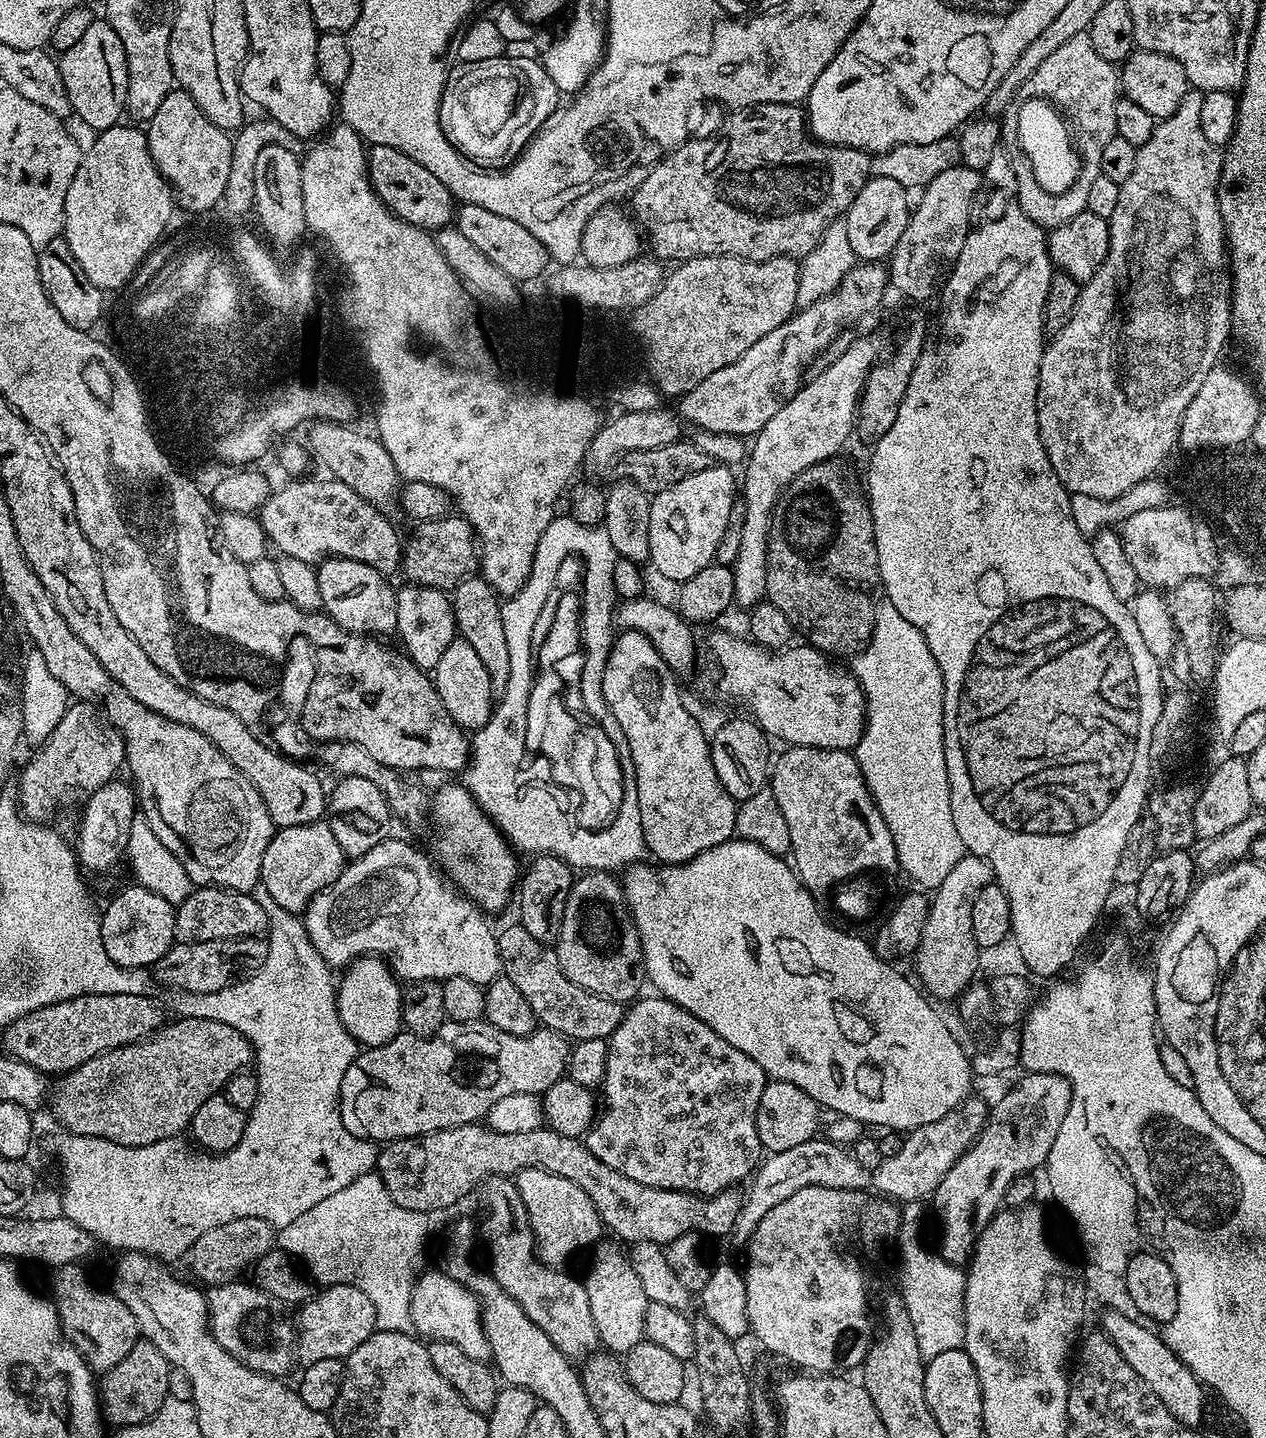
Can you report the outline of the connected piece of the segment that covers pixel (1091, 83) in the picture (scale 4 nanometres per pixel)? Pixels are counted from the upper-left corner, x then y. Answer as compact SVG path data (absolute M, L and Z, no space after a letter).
M1083 32L1074 34L1074 38L1070 38L1068 42L1062 42L1062 46L1058 46L1058 50L1054 50L1034 70L1026 88L1027 91L1032 91L1029 93L1033 97L1047 100L1063 113L1070 125L1076 150L1080 154L1080 176L1074 186L1070 186L1070 190L1062 194L1050 194L1041 192L1035 186L1019 189L1019 211L1026 213L1038 227L1051 230L1085 211L1090 186L1094 183L1094 178L1100 176L1102 149L1106 147L1106 142L1110 142L1111 137L1116 136L1114 106L1118 99L1118 68L1117 65L1106 62L1106 58L1102 58L1102 54L1094 50L1094 42L1090 42L1087 32Z

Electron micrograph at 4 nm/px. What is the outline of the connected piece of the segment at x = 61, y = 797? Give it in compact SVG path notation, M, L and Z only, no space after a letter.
M88 702L69 703L62 722L54 726L47 740L37 747L40 749L36 757L25 766L18 779L18 803L27 820L48 822L56 804L79 801L85 794L97 792L119 773L116 772L119 768L125 767L124 737L118 728L109 727L101 713L92 707Z

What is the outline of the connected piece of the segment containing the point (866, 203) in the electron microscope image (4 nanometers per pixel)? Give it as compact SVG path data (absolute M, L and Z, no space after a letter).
M873 176L865 182L862 190L858 190L854 202L842 217L857 261L880 262L891 257L892 251L898 246L898 238L902 238L902 230L906 230L908 225L910 215L908 196L909 189L886 177Z

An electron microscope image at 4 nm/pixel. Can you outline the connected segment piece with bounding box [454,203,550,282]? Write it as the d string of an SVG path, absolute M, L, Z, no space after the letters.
M461 203L456 209L454 227L466 236L467 241L474 242L474 246L512 280L532 280L535 276L543 277L549 271L550 257L546 246L542 246L542 242L538 242L538 238L534 238L534 234L530 234L522 222L514 222L514 218L502 218L502 214L486 210L486 206Z

